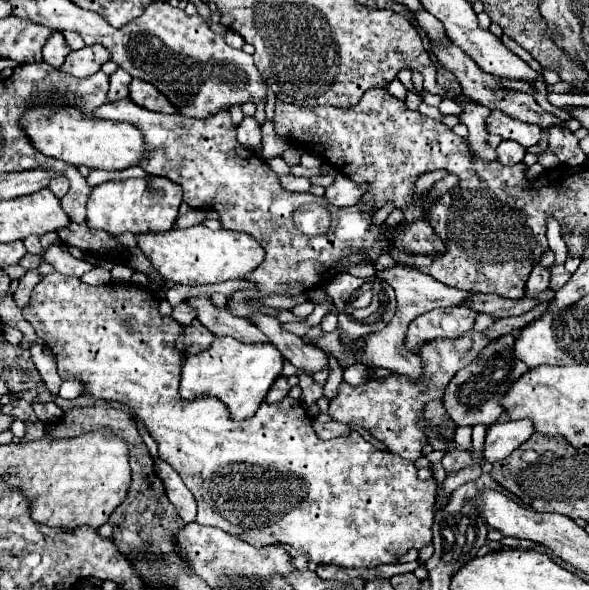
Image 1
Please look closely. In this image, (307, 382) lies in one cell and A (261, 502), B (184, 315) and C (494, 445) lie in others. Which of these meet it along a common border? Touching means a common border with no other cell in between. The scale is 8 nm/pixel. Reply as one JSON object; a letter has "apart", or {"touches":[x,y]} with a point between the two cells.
{"A":{"touches":[305,409]},"B":"apart","C":"apart"}

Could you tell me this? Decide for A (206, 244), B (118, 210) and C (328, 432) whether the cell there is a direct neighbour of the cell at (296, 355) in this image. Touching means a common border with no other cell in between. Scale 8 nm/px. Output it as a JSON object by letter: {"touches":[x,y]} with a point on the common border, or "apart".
{"A":"apart","B":"apart","C":"apart"}

